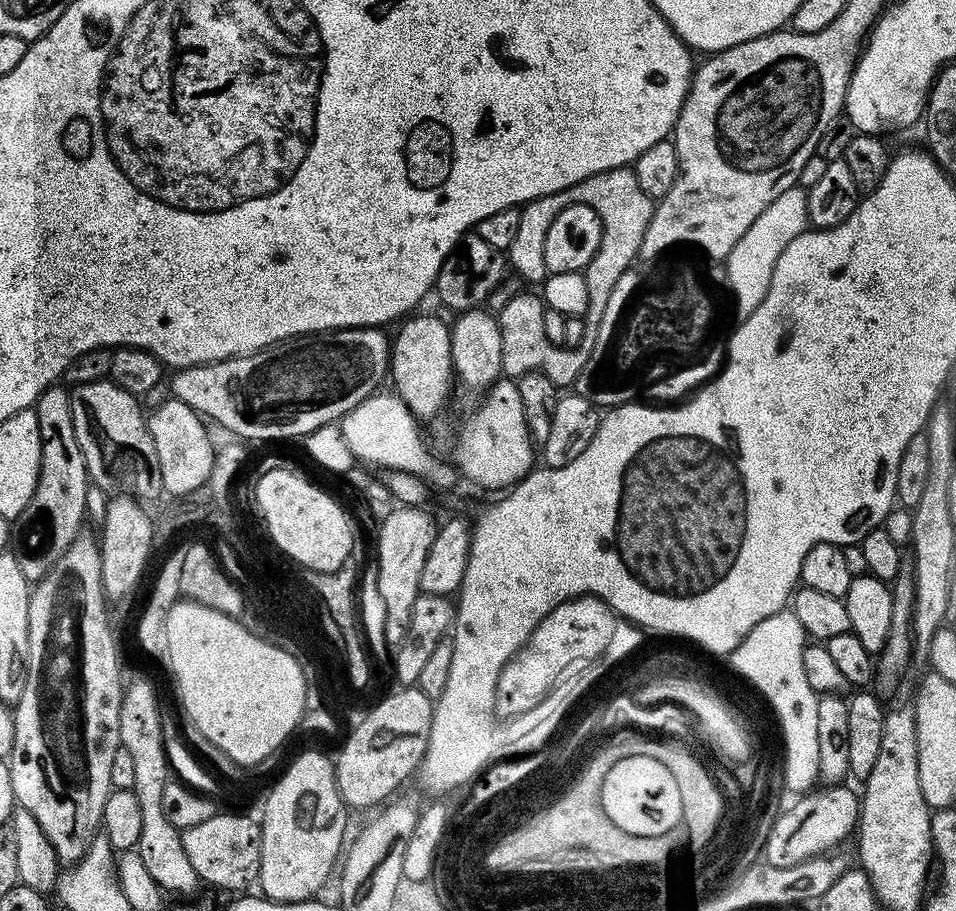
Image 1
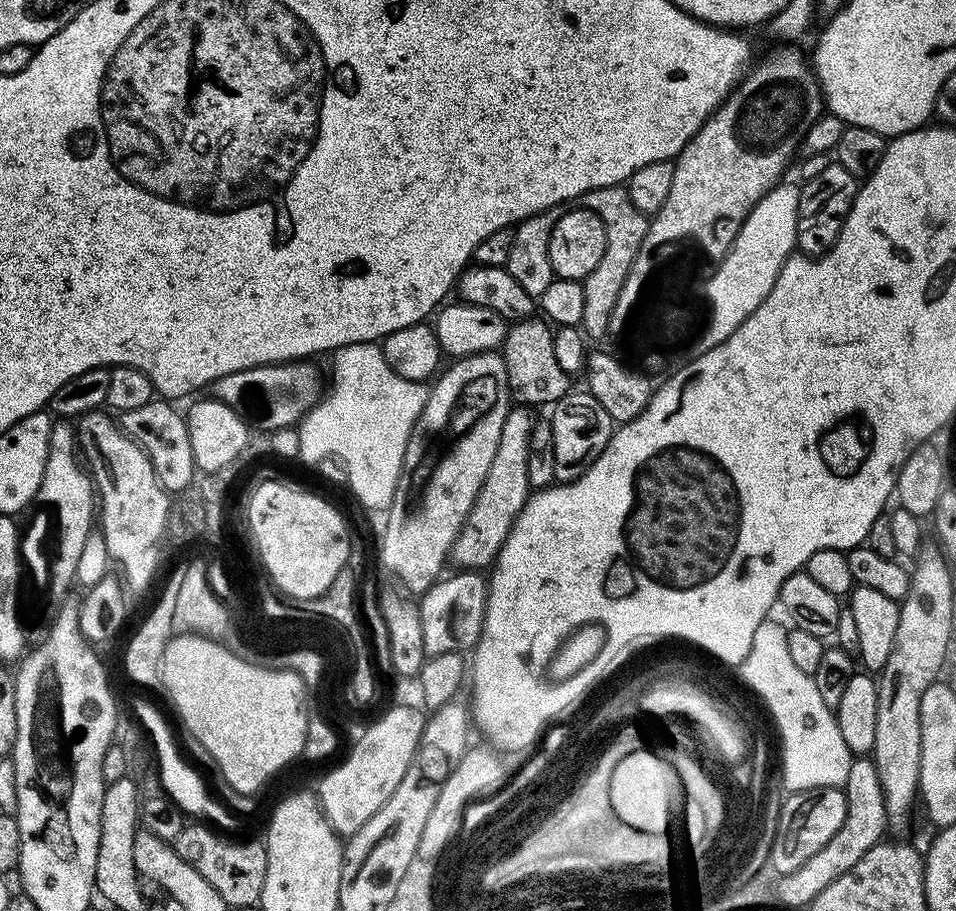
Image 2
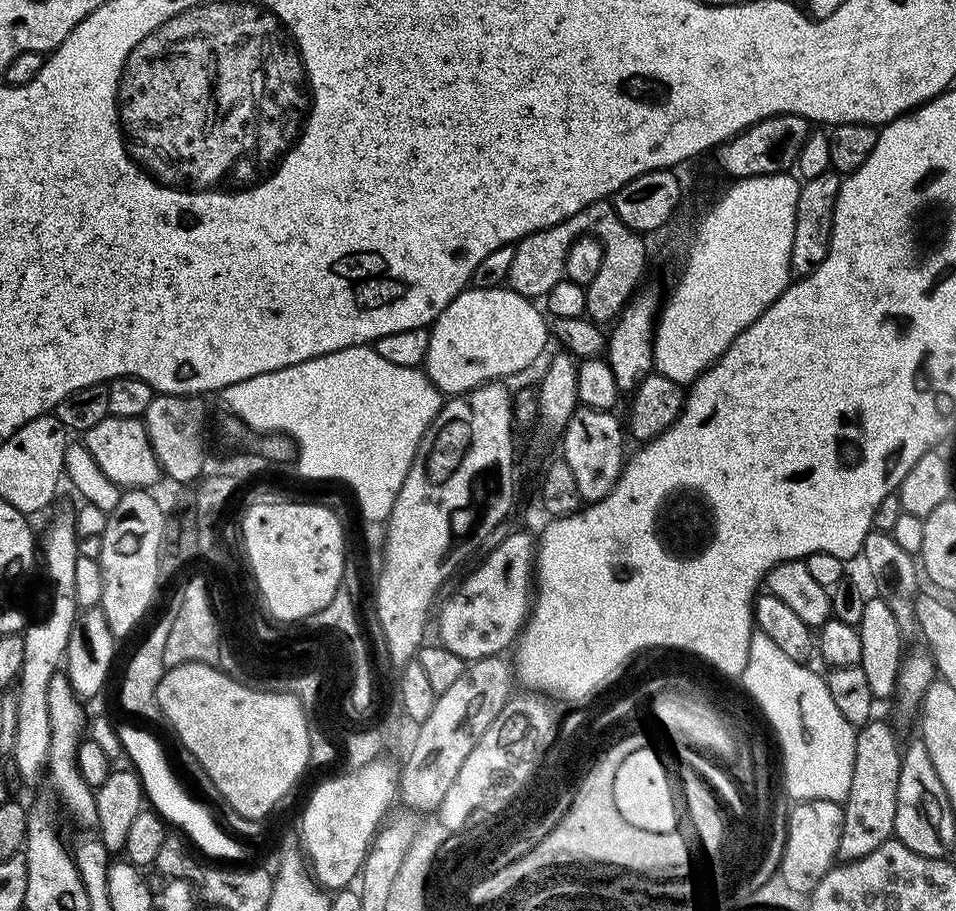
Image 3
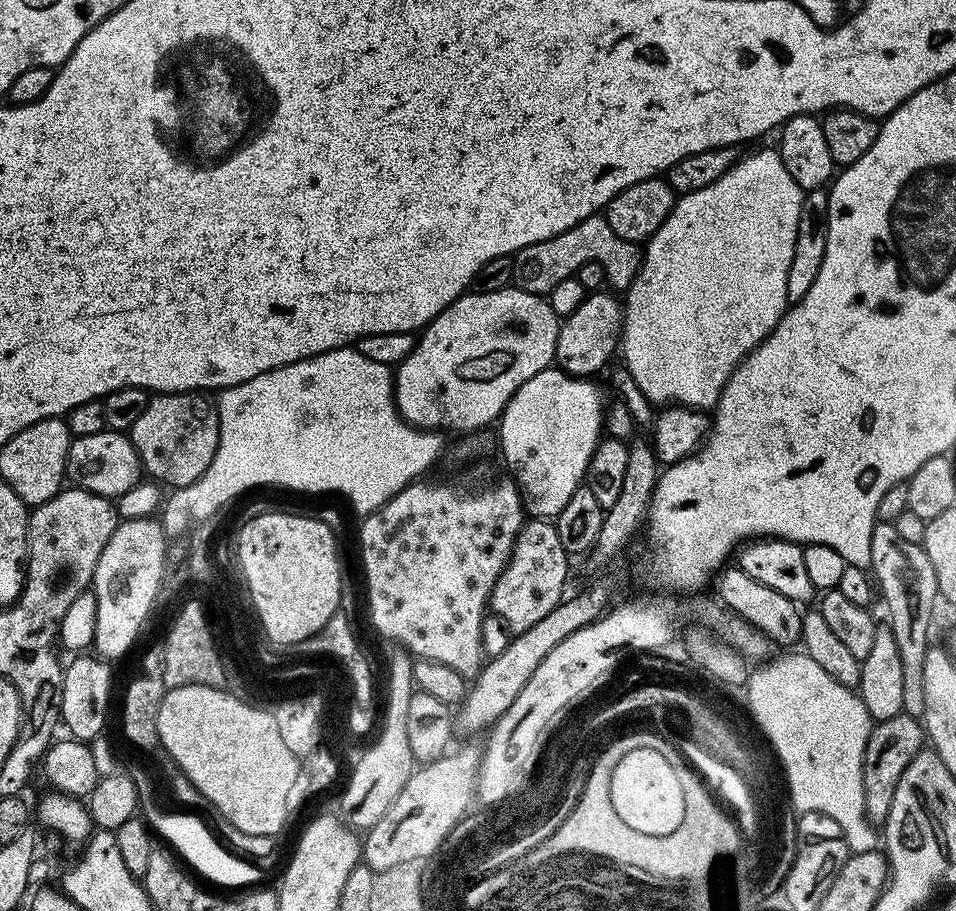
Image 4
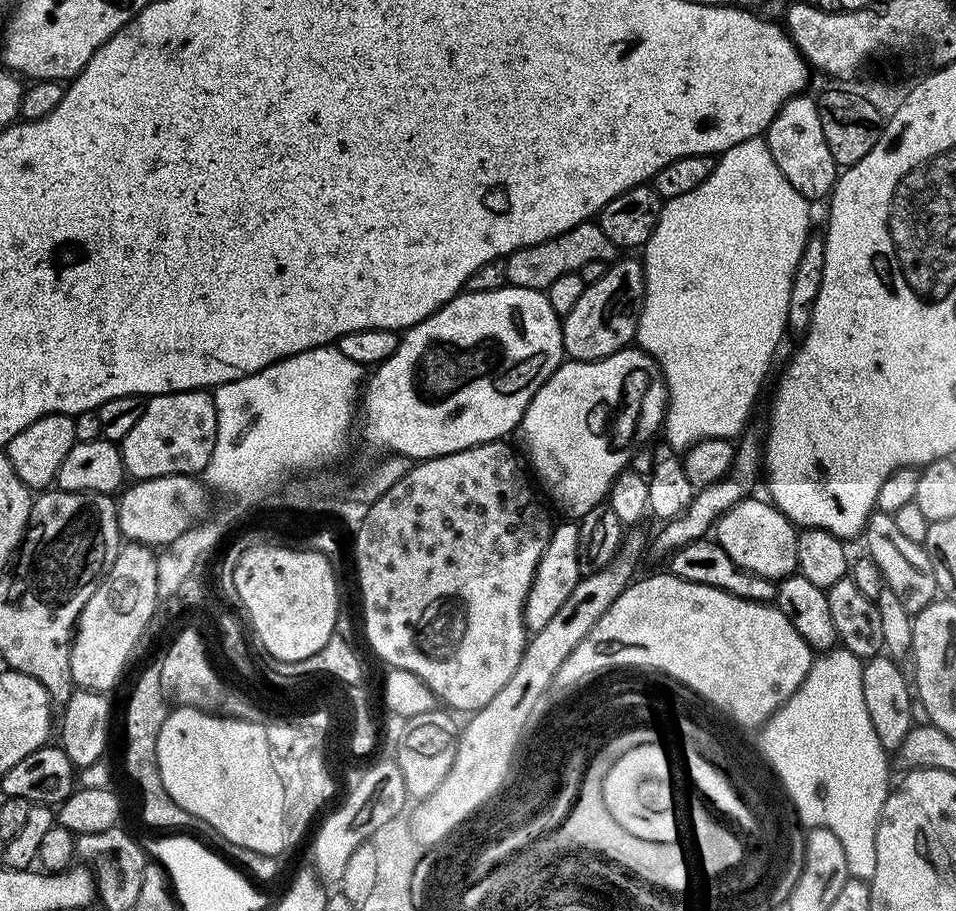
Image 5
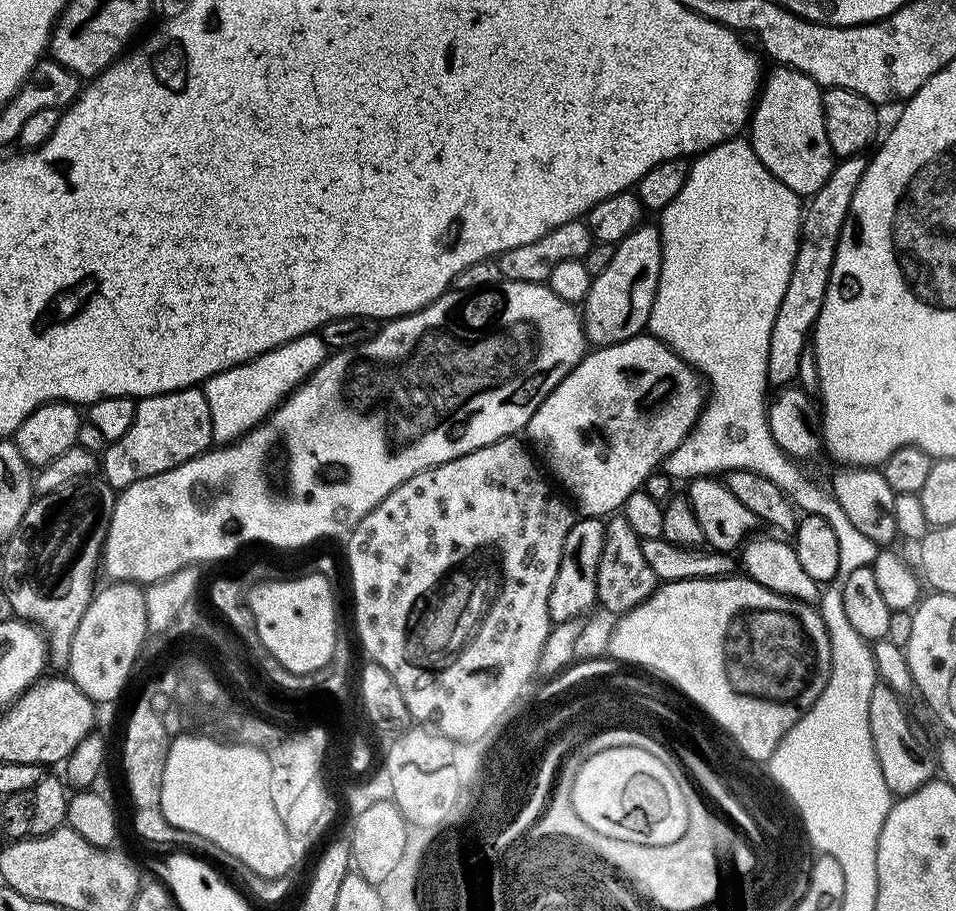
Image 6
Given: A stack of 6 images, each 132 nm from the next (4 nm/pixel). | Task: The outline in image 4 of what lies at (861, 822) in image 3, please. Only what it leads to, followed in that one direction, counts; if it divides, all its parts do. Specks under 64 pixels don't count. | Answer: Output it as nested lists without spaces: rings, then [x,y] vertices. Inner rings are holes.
[[[901,714],[873,723],[864,755],[864,809],[873,825],[883,825],[888,819],[890,806],[894,802],[894,790],[898,790],[898,782],[906,766],[910,766],[910,762],[914,762],[916,755],[925,748],[924,725],[915,716]]]

